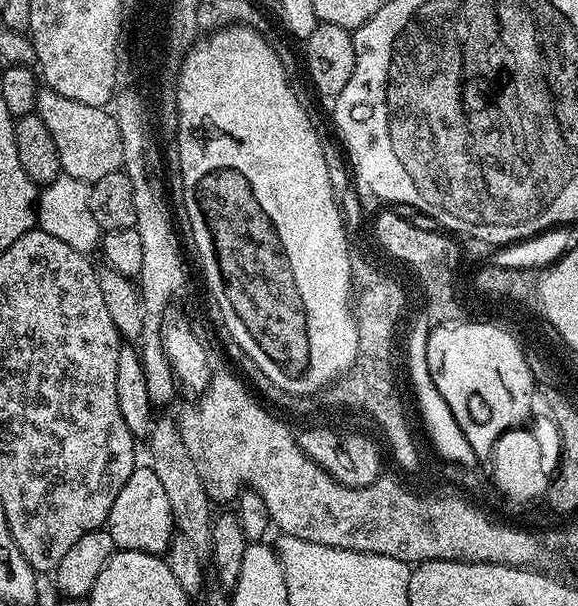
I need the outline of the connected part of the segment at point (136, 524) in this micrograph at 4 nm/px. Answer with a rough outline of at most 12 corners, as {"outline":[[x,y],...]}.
{"outline":[[151,467],[123,483],[107,528],[118,550],[168,554],[171,502]]}

